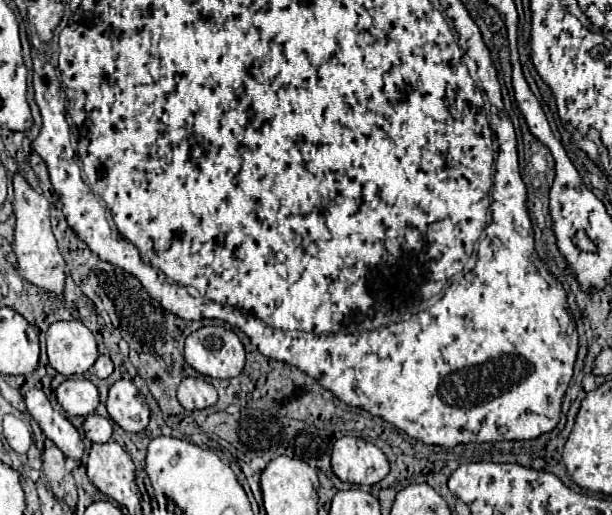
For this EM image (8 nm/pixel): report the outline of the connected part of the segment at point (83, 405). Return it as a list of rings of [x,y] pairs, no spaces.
[[[65,379],[57,391],[57,401],[67,415],[91,415],[99,405],[97,387],[89,379]]]

